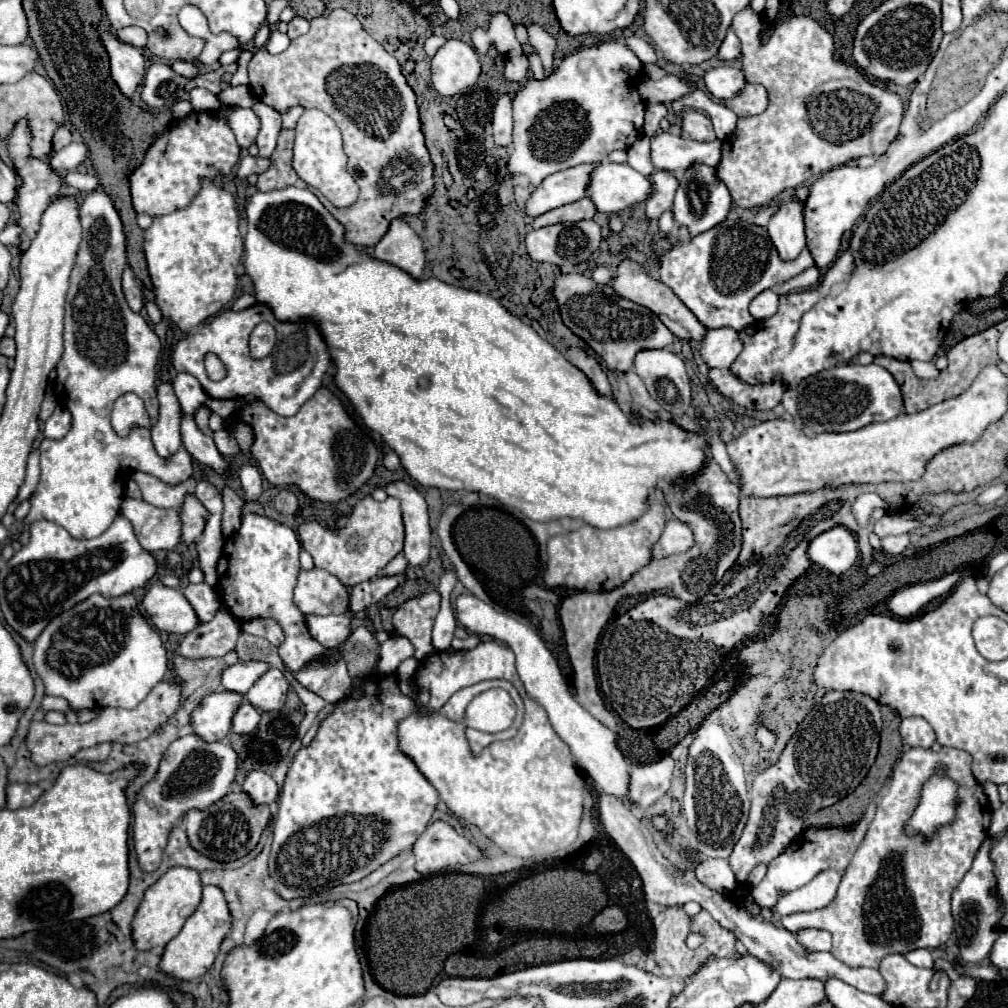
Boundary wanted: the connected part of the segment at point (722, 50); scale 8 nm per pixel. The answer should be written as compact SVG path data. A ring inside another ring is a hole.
M729 30L727 36L725 36L725 40L723 40L721 46L719 46L717 58L729 62L729 60L737 60L739 56L741 56L741 42L739 42L737 34L735 34L733 30Z

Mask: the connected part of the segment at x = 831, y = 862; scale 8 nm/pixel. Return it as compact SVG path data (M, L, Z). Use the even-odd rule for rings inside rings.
M865 818L859 820L855 826L851 828L809 828L805 832L799 834L799 838L793 842L791 848L787 848L779 858L775 858L775 862L771 862L767 866L767 874L763 878L761 884L751 888L751 896L753 900L761 906L761 908L773 908L775 902L779 900L779 894L783 890L797 890L801 886L805 886L807 882L811 882L821 870L827 868L835 868L839 872L845 872L845 868L849 866L855 850L859 848L859 844L863 842L867 832L867 822Z

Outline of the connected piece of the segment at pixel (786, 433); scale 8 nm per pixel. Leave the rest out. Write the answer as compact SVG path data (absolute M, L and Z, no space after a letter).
M987 366L973 386L957 398L945 400L935 404L917 414L899 414L887 422L875 422L855 432L843 434L815 434L807 436L803 428L795 426L791 420L767 420L757 426L747 428L737 438L727 442L729 458L739 474L739 490L741 496L783 496L783 494L801 494L801 492L815 492L827 486L843 486L843 484L865 484L865 482L909 482L919 480L923 476L925 464L943 448L959 444L959 442L975 442L979 434L991 424L997 422L1007 412L1007 376L1001 374L997 366Z

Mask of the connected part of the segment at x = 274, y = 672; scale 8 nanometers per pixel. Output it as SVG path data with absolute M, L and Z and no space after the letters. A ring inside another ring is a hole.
M271 668L249 688L245 698L257 710L269 712L269 710L279 710L285 704L287 690L289 690L289 684L287 684L285 676L281 674L281 670Z

